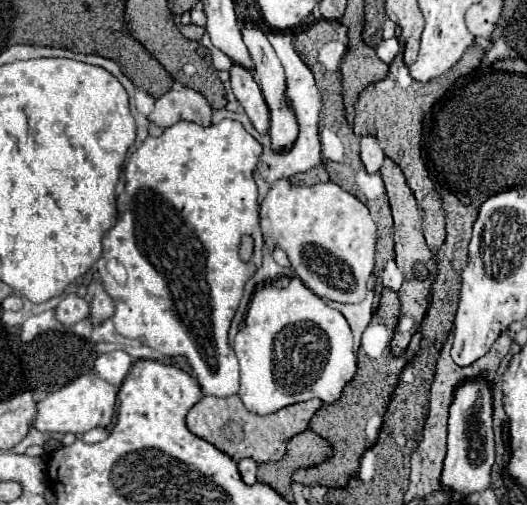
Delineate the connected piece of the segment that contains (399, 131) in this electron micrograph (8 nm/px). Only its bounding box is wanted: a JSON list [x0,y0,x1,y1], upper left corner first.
[353,45,485,253]

